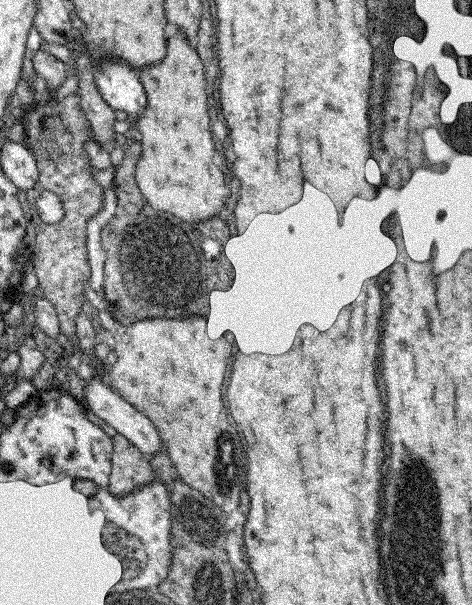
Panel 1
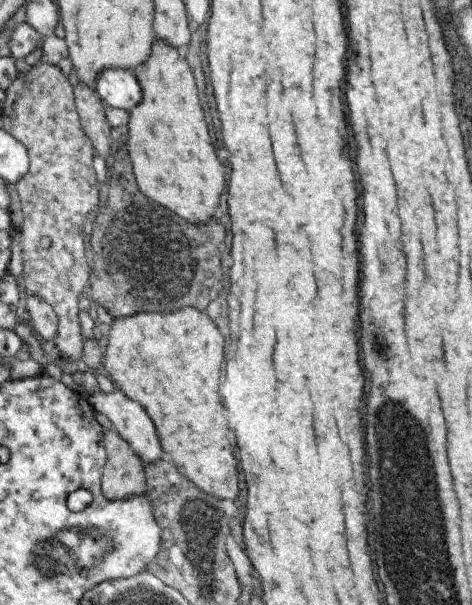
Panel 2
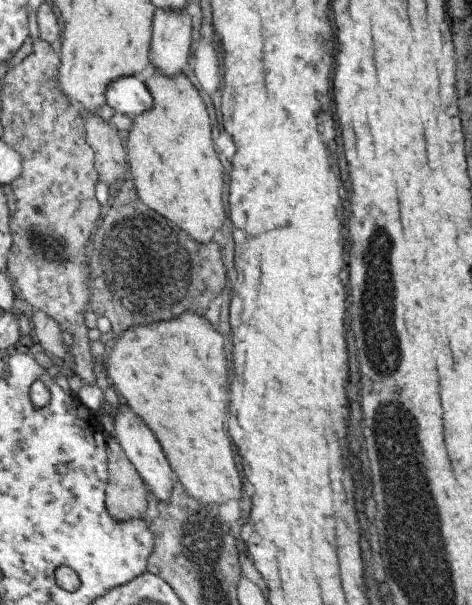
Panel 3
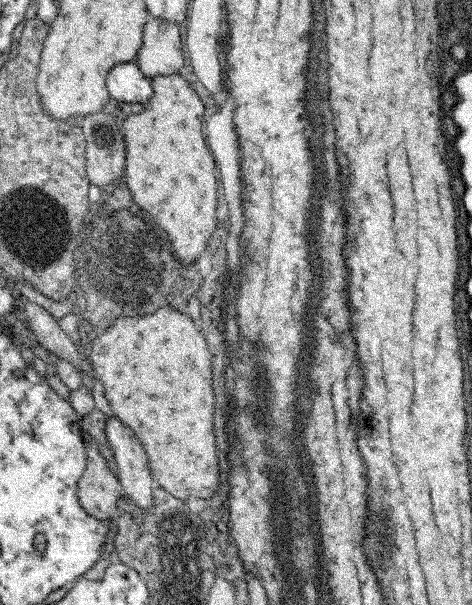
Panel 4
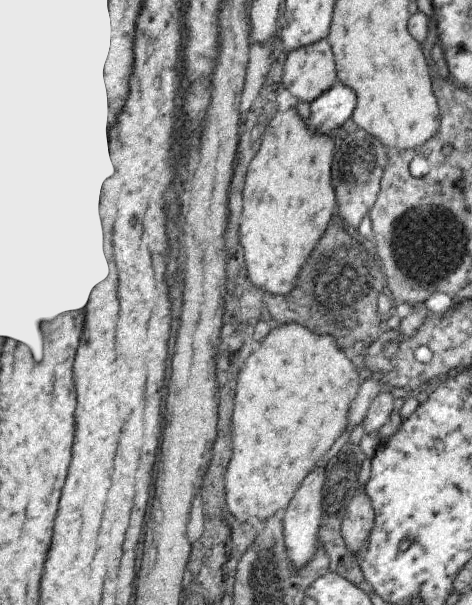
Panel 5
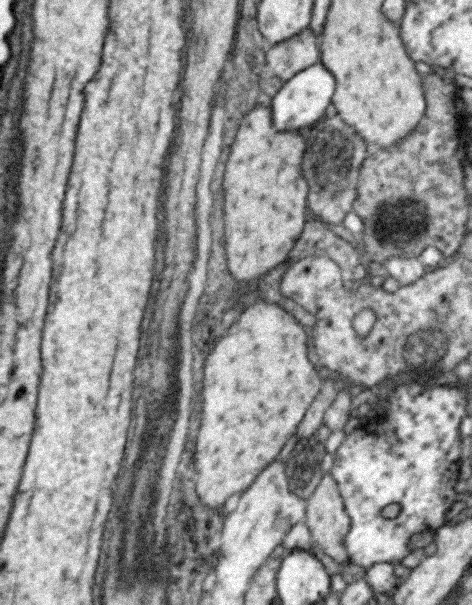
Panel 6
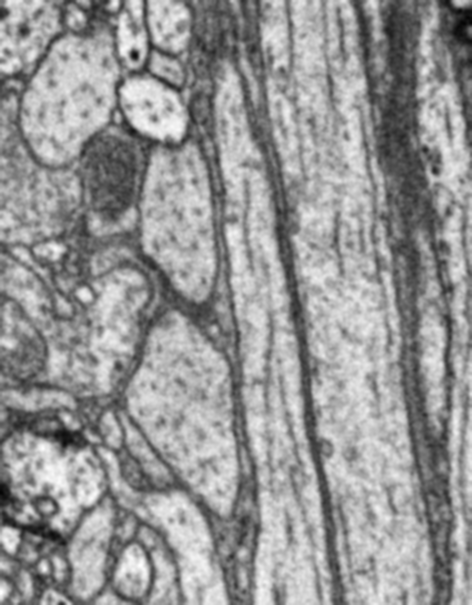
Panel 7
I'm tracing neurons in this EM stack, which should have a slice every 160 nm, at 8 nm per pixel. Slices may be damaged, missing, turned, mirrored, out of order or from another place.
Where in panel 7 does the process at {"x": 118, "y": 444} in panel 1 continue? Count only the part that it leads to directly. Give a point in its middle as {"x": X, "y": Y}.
{"x": 88, "y": 552}

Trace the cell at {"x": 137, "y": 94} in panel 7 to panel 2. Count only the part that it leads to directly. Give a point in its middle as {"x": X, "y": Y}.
{"x": 120, "y": 88}

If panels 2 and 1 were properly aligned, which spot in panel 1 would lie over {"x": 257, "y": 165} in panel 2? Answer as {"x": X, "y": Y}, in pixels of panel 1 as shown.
{"x": 268, "y": 183}

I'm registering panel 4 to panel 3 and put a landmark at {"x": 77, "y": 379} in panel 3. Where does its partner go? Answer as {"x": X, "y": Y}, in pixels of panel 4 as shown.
{"x": 58, "y": 361}

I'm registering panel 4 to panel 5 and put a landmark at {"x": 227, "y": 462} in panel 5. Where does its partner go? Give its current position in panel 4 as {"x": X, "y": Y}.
{"x": 221, "y": 452}

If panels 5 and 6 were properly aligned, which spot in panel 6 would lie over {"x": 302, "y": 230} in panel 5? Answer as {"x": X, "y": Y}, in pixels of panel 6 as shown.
{"x": 275, "y": 206}

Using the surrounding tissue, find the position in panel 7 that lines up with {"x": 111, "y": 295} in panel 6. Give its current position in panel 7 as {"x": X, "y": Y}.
{"x": 336, "y": 302}

